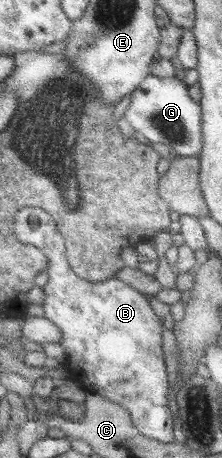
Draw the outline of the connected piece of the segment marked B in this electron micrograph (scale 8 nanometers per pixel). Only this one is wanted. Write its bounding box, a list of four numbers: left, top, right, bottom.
[16,208,175,442]

